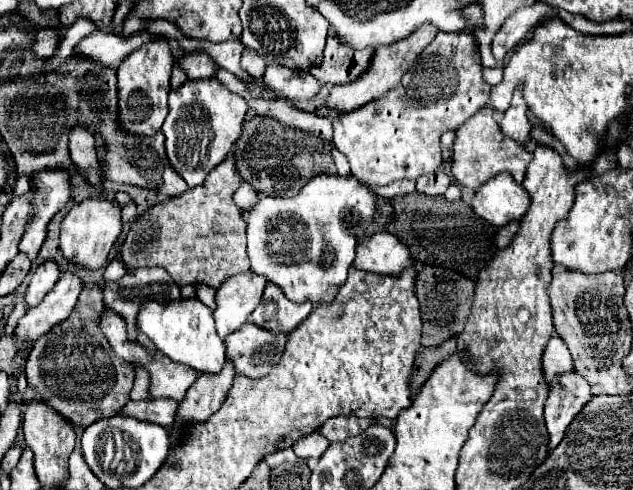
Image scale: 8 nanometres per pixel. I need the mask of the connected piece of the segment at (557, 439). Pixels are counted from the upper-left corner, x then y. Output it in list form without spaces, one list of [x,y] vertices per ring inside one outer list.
[[[569,371],[569,375],[557,375],[557,381],[551,383],[549,397],[545,401],[545,423],[551,435],[549,449],[561,443],[569,423],[591,397],[589,383],[577,375],[577,371]]]

